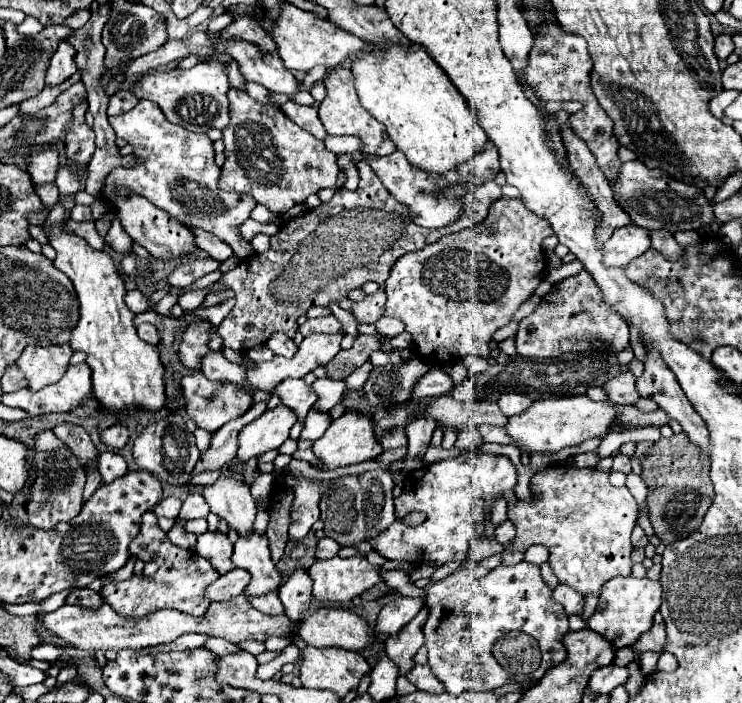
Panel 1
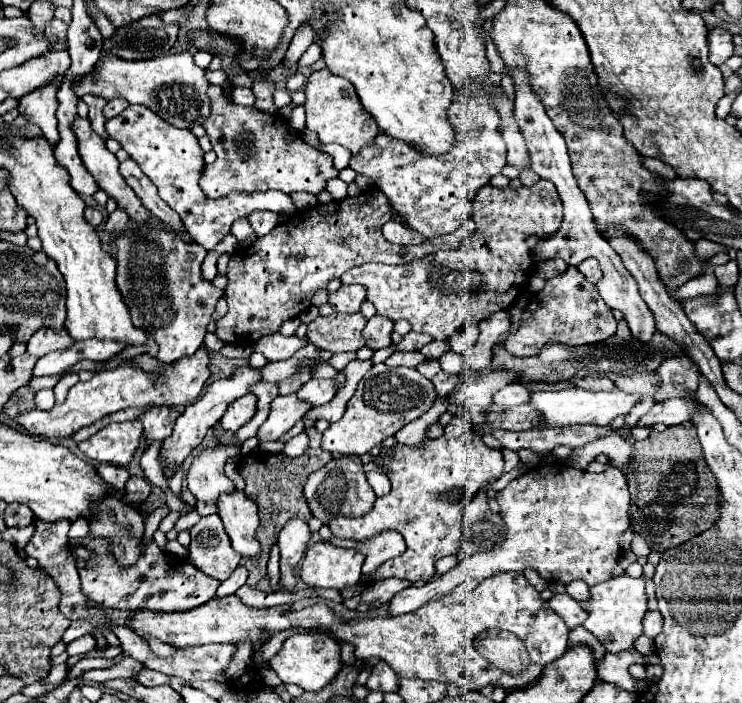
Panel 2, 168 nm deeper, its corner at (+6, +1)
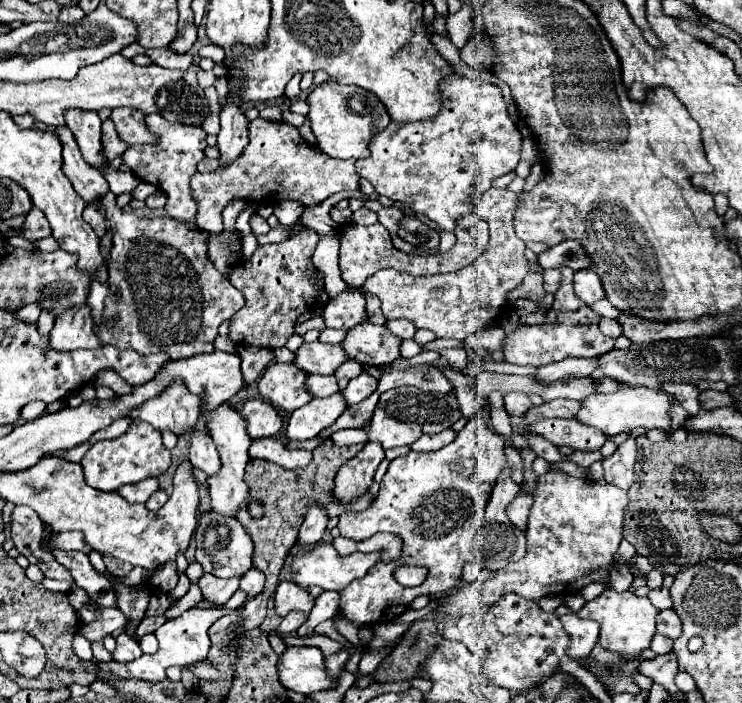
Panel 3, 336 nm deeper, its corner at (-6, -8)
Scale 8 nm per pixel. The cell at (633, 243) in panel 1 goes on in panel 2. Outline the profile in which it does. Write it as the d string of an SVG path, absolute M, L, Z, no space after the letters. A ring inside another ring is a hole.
M588 258L588 260L584 260L582 264L578 264L578 270L588 278L588 282L592 282L592 284L596 284L600 278L602 278L602 270L600 270L600 266L598 266L598 262L594 260L594 258Z

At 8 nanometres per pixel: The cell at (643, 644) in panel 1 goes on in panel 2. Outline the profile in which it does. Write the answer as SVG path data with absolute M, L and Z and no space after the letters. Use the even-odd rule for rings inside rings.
M648 610L644 616L644 634L656 638L662 630L662 614L658 610Z

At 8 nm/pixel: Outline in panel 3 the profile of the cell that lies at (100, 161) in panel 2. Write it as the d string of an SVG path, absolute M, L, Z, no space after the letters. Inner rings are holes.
M68 111L66 125L76 137L76 143L80 145L80 151L86 159L86 163L100 173L106 173L110 163L106 163L106 155L102 151L102 131L100 131L100 119L96 111Z

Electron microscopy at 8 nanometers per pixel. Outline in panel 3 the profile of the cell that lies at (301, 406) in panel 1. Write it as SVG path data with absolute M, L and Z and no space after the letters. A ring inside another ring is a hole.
M362 373L362 375L350 379L348 387L342 389L340 395L344 397L346 405L352 407L352 405L358 405L362 399L366 399L366 397L376 389L376 383L378 383L378 379L374 379L374 377L368 375L368 373Z

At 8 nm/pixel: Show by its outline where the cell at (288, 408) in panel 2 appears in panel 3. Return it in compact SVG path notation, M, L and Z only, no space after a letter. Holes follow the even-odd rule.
M340 393L326 399L312 399L304 407L292 411L292 415L286 419L284 435L288 441L314 439L324 427L332 425L344 409L346 403L340 399Z

